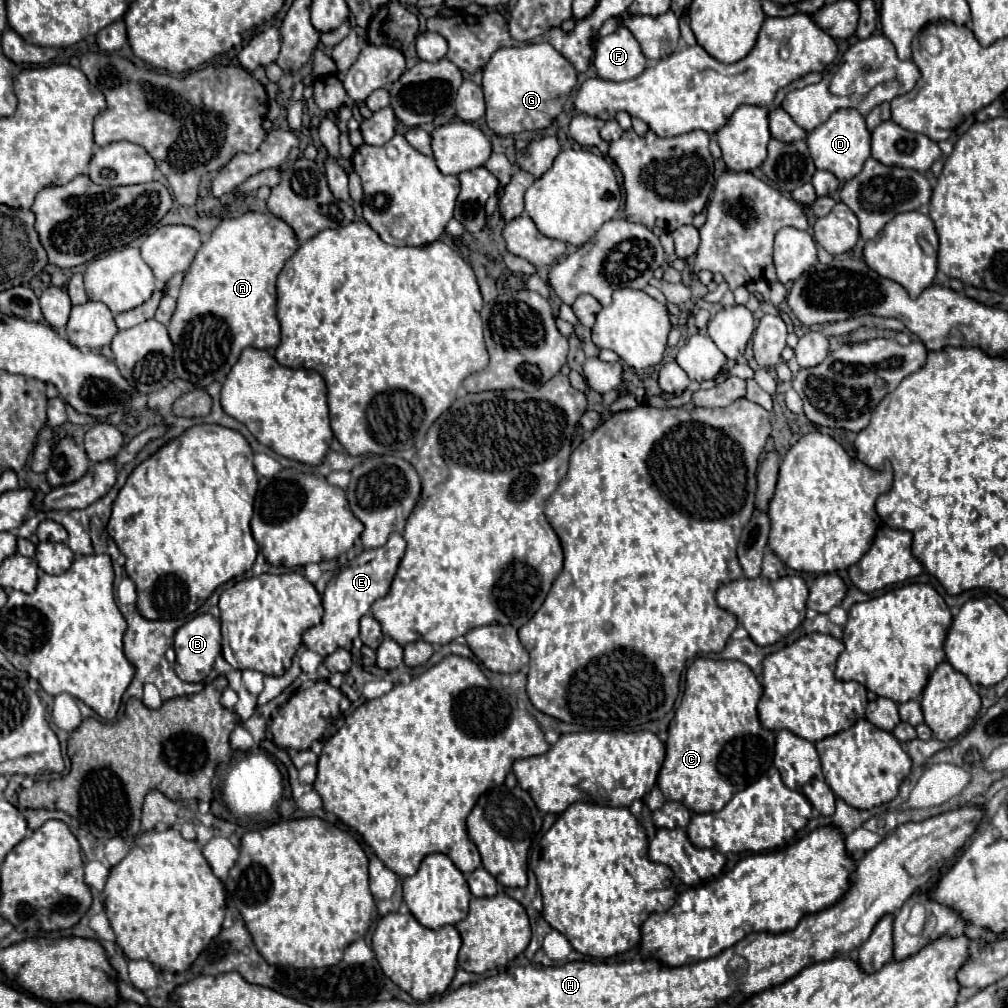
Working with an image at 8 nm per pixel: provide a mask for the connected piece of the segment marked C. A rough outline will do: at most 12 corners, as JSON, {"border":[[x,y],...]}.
{"border":[[697,657],[657,787],[719,811],[773,765],[763,687]]}

